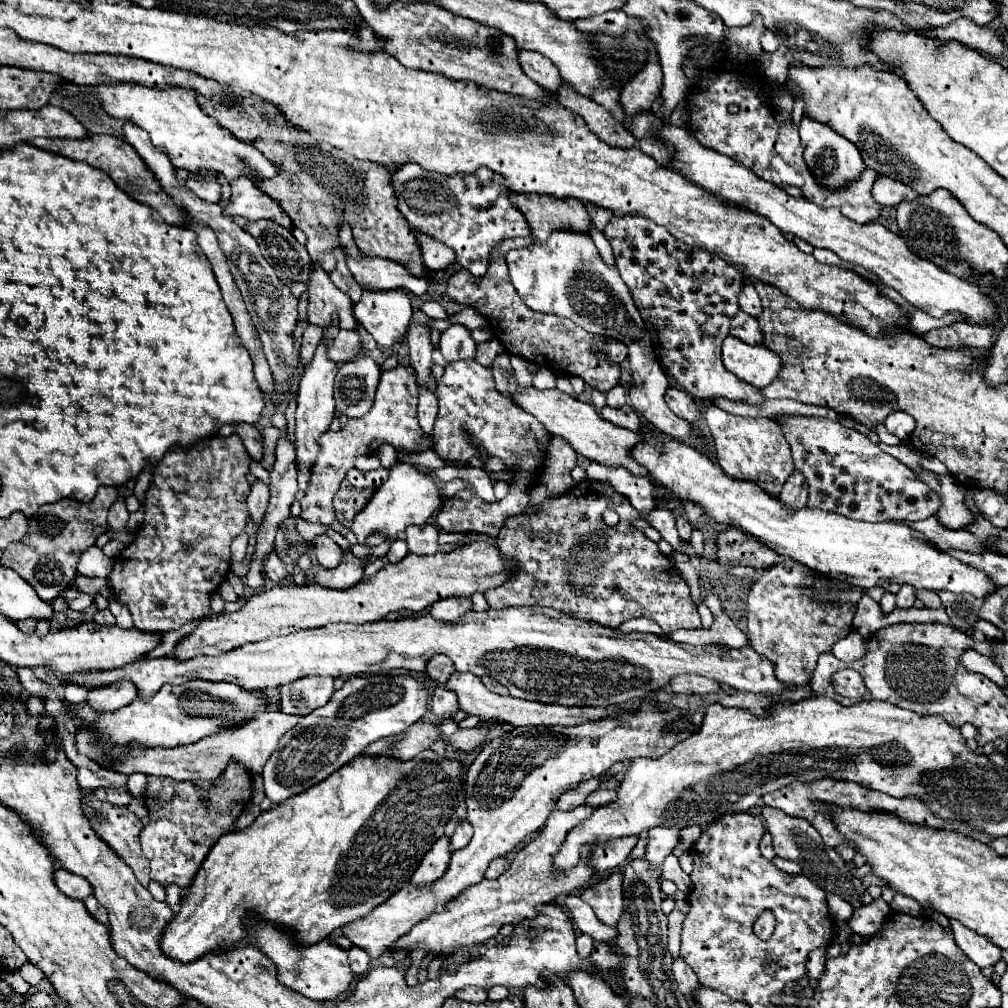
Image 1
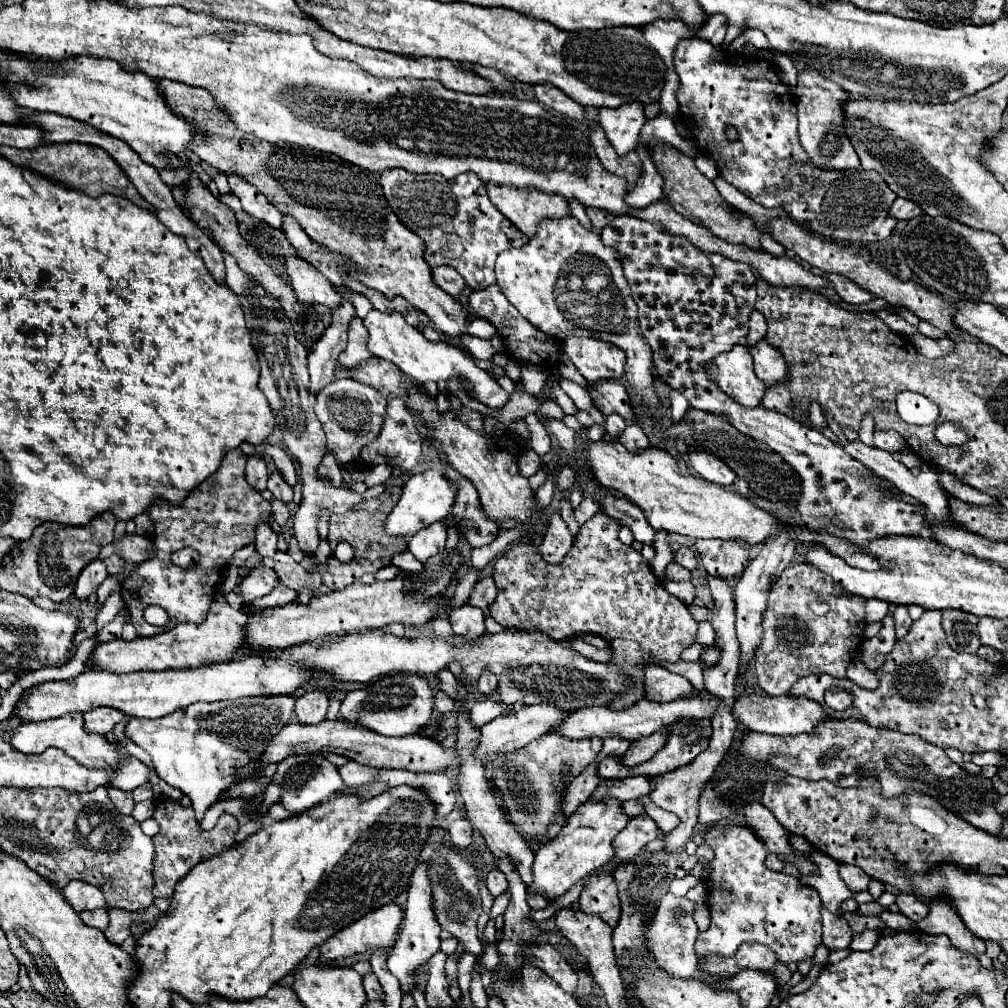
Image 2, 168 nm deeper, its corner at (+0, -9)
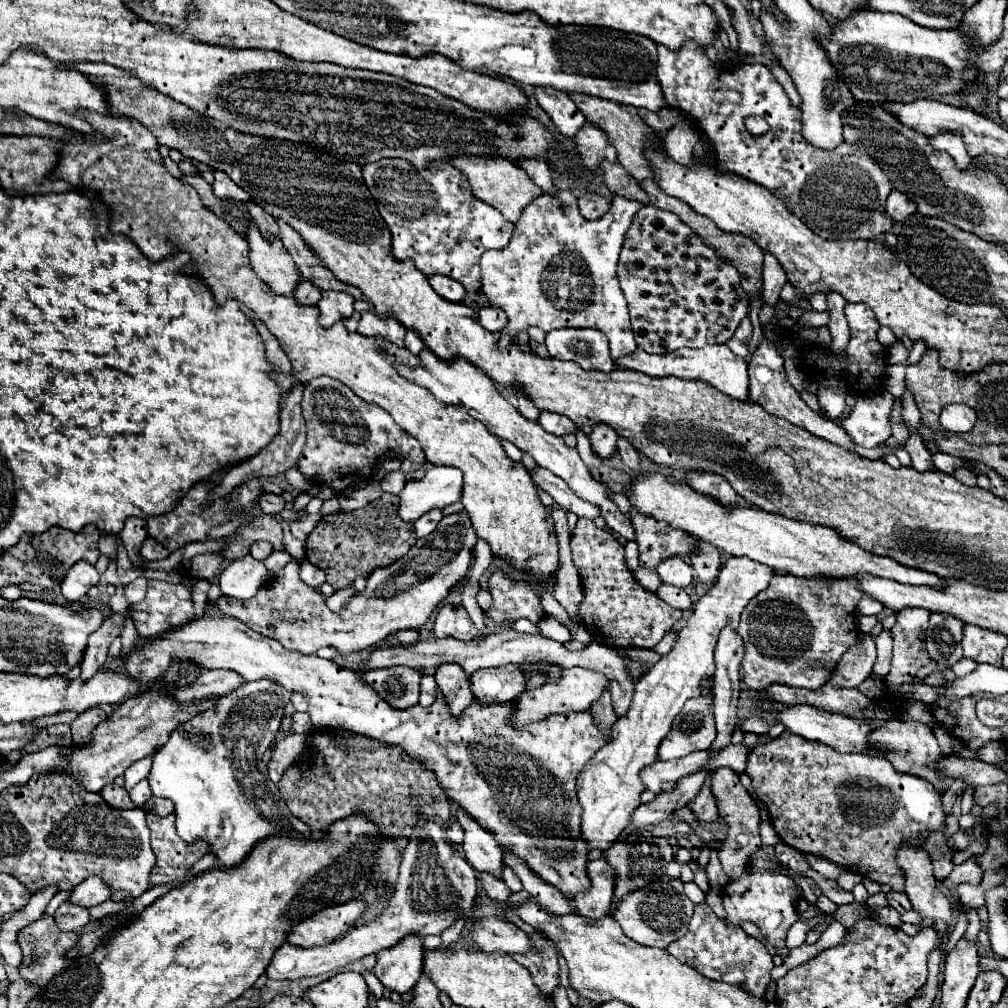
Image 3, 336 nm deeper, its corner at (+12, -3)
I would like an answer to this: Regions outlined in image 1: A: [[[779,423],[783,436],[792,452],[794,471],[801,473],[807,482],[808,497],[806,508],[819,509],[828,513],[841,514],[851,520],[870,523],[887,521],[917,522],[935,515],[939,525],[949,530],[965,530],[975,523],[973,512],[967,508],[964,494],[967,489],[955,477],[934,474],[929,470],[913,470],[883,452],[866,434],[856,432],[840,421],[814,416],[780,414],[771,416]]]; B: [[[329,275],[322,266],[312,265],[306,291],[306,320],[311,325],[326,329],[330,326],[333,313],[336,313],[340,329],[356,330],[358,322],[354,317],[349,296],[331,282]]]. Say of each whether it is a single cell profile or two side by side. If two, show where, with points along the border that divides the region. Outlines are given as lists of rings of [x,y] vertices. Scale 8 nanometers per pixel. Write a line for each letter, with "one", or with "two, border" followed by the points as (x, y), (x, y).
A: two, border (914, 470), (915, 475), (939, 500), (939, 507), (934, 514)
B: one

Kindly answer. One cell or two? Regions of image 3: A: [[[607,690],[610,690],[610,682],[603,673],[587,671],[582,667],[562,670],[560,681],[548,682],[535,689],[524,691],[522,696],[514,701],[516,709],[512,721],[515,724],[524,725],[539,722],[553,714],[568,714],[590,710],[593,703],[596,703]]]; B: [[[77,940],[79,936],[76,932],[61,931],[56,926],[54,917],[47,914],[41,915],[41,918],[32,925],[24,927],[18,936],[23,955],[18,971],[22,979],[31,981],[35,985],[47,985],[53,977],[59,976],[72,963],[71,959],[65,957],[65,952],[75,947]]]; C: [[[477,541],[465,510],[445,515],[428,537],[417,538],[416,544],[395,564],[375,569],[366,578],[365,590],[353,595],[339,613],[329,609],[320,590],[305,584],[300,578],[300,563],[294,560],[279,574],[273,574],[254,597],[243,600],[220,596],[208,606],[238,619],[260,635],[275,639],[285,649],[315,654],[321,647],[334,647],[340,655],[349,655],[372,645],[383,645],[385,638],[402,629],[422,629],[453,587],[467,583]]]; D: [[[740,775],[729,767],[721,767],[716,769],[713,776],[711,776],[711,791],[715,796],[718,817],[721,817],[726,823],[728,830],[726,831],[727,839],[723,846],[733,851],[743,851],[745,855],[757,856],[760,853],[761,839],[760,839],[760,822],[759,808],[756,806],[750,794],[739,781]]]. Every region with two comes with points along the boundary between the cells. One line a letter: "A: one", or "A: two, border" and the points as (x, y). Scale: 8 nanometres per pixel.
A: one
B: one
C: one
D: one

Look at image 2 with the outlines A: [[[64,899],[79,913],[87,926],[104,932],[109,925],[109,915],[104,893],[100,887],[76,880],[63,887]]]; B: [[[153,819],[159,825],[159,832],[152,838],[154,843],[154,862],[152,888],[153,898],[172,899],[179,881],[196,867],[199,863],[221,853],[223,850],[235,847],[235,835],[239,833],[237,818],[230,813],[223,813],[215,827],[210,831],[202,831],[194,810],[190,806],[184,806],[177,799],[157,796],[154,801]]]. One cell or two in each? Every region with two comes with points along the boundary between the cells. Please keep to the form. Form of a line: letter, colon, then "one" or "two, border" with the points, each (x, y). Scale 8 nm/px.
A: two, border (106, 909), (104, 907), (97, 907), (85, 909), (79, 913)
B: one

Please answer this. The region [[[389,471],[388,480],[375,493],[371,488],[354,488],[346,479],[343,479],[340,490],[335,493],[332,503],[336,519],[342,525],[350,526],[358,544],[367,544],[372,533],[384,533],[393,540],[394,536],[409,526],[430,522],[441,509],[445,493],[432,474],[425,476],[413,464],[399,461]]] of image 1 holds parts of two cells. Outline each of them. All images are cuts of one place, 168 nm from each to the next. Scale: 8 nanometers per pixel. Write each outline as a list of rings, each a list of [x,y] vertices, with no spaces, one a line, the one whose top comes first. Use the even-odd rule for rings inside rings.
[[[399,461],[389,471],[388,480],[378,487],[365,509],[357,514],[350,525],[358,544],[367,544],[372,533],[384,533],[393,540],[394,536],[409,526],[430,522],[441,509],[445,493],[443,486],[434,480],[432,474],[425,476],[413,464]]]
[[[343,479],[343,484],[340,485],[340,490],[335,493],[332,503],[338,522],[350,526],[357,514],[365,509],[374,493],[371,488],[369,490],[354,488],[347,481]]]

